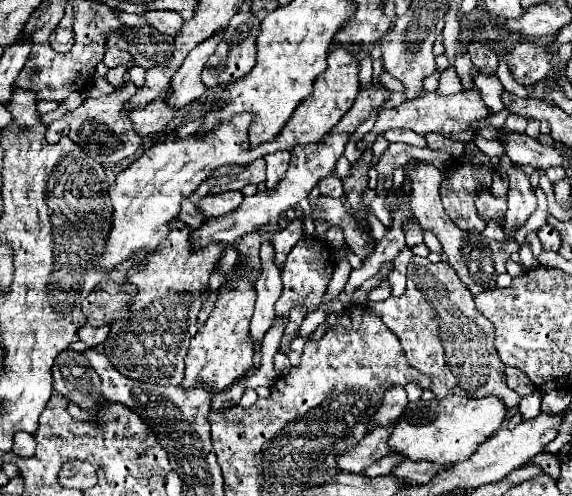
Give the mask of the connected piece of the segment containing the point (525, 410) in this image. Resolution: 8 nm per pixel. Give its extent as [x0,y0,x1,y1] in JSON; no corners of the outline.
[518,391,542,419]

